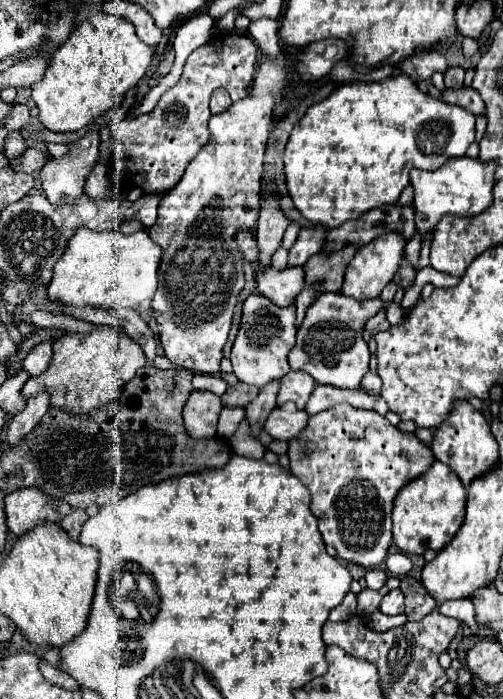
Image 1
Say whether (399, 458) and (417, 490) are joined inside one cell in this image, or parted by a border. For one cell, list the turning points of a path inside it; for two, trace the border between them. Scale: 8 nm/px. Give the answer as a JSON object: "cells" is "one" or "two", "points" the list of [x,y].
{"cells":"two","points":[[393,542],[393,519],[391,516],[397,494],[404,485],[410,484],[410,481],[426,473],[435,460]]}

